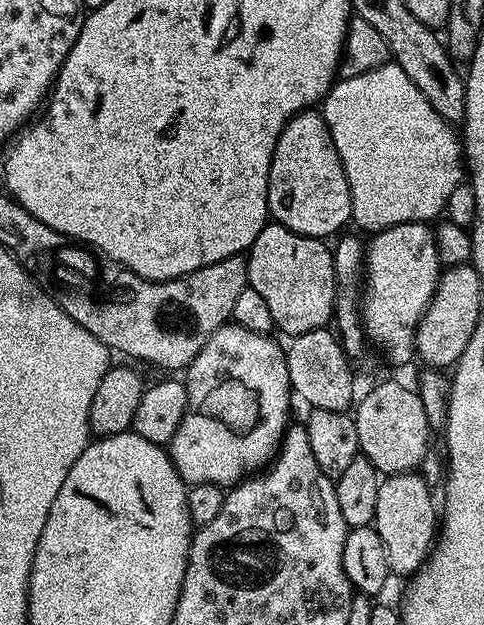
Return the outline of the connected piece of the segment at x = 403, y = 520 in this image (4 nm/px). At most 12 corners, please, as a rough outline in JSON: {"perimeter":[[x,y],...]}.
{"perimeter":[[416,472],[378,488],[374,523],[393,575],[424,565],[438,534]]}

